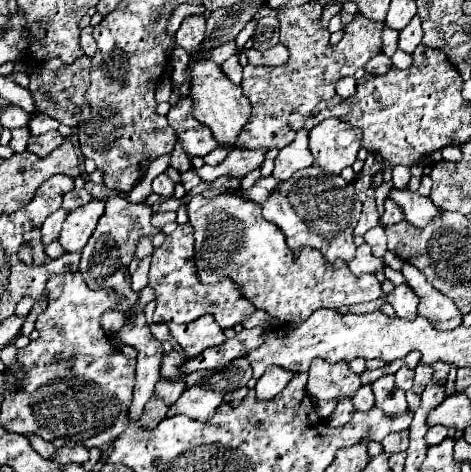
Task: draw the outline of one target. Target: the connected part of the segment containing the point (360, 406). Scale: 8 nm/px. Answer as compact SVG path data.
M364 384L358 388L356 396L352 396L352 404L356 410L370 410L374 406L374 394L372 394L372 384Z

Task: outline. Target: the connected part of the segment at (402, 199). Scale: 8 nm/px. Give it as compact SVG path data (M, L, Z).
M392 188L390 198L404 210L406 220L416 228L428 226L442 212L432 204L432 200L428 196L420 196L418 192L410 192L408 188L406 190Z

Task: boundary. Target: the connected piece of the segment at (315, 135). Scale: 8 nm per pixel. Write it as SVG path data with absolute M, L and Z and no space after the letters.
M326 118L310 130L310 152L314 166L338 176L346 166L352 166L362 142L362 132L338 118Z

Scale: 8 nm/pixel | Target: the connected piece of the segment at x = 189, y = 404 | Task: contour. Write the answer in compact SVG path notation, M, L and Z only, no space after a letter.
M236 358L232 364L222 370L214 370L206 374L204 384L194 384L186 388L182 396L168 408L168 418L176 414L184 414L196 418L200 422L212 418L216 408L222 404L224 394L246 386L252 378L252 368L246 358Z

